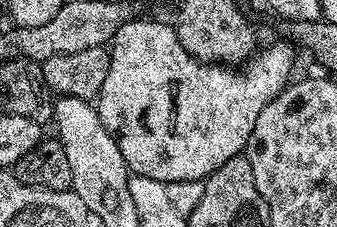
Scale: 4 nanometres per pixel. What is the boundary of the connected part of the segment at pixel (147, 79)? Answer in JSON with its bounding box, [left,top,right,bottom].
[96,16,296,183]

